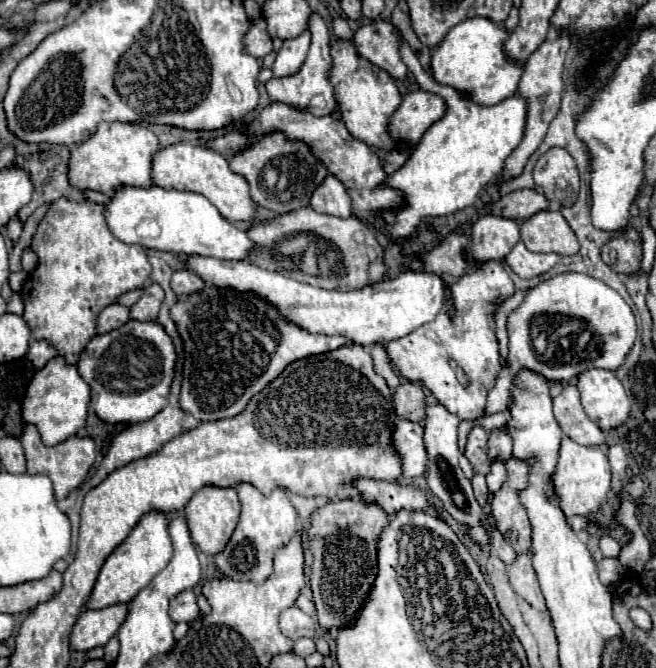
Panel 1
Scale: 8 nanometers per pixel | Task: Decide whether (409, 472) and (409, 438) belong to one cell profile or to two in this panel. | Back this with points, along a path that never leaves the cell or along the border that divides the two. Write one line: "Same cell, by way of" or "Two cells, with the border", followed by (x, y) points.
Same cell, by way of (412, 453)

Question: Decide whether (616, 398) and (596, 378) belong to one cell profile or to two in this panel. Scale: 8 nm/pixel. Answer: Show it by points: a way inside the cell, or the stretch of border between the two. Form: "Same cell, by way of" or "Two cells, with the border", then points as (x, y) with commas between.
Same cell, by way of (611, 395)

